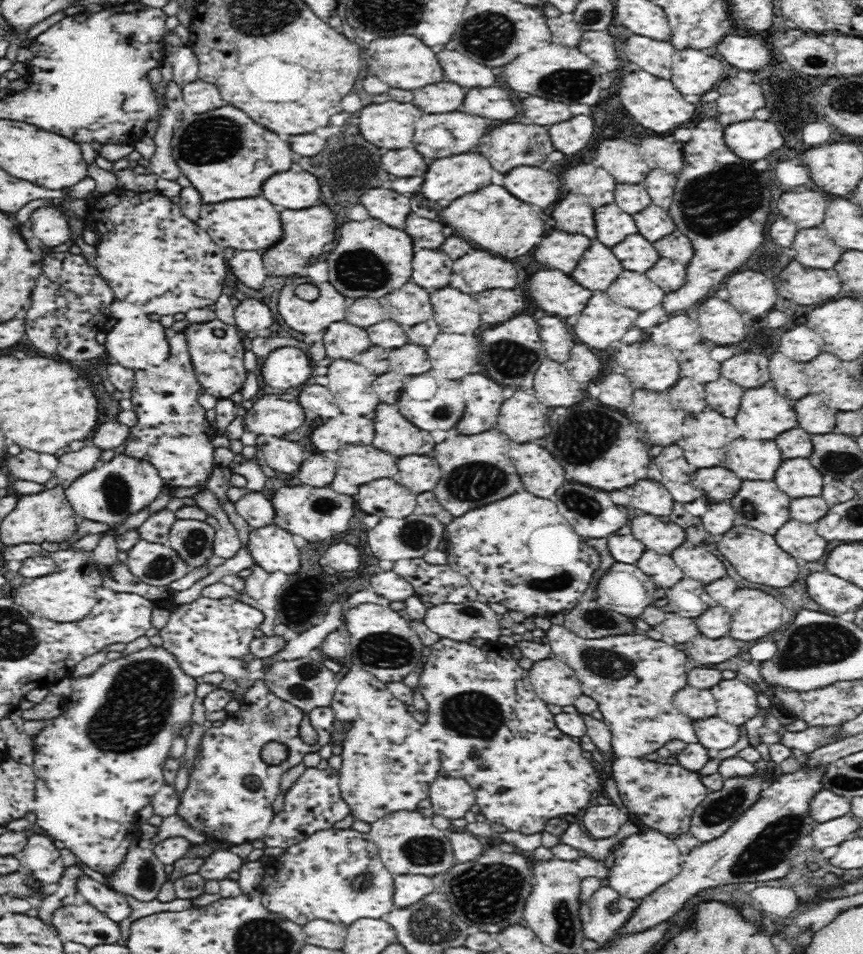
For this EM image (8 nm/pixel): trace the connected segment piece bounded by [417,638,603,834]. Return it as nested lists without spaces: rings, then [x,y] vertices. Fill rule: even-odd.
[[[439,638],[437,642],[429,646],[430,653],[423,663],[422,674],[418,682],[418,690],[422,693],[428,703],[426,716],[427,722],[424,724],[426,739],[435,746],[435,750],[440,754],[442,770],[448,772],[452,778],[463,778],[467,780],[474,789],[475,802],[481,808],[487,821],[498,823],[508,828],[512,832],[521,832],[522,834],[534,834],[534,832],[543,832],[547,820],[565,815],[579,816],[583,809],[589,806],[590,799],[601,792],[603,784],[599,778],[598,770],[582,756],[583,750],[576,744],[572,737],[564,734],[554,721],[554,714],[533,692],[529,679],[529,672],[518,665],[514,658],[504,658],[500,654],[500,646],[497,643],[488,642],[486,646],[478,647],[469,642],[456,642],[450,639]]]

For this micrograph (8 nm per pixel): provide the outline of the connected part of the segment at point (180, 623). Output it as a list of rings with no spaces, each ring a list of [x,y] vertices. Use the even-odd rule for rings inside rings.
[[[199,597],[196,601],[173,605],[168,623],[159,631],[163,647],[178,661],[184,673],[191,677],[221,672],[231,681],[241,680],[240,686],[254,684],[252,675],[243,661],[254,640],[254,630],[262,624],[264,614],[234,598],[210,599]]]

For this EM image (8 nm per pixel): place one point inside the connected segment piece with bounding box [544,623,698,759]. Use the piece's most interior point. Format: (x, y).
(633, 678)

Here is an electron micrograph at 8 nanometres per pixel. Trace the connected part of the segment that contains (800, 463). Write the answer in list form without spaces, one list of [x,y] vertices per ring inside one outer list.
[[[792,458],[784,460],[774,480],[778,488],[790,499],[803,498],[806,496],[821,496],[823,474],[810,462],[808,458]]]

